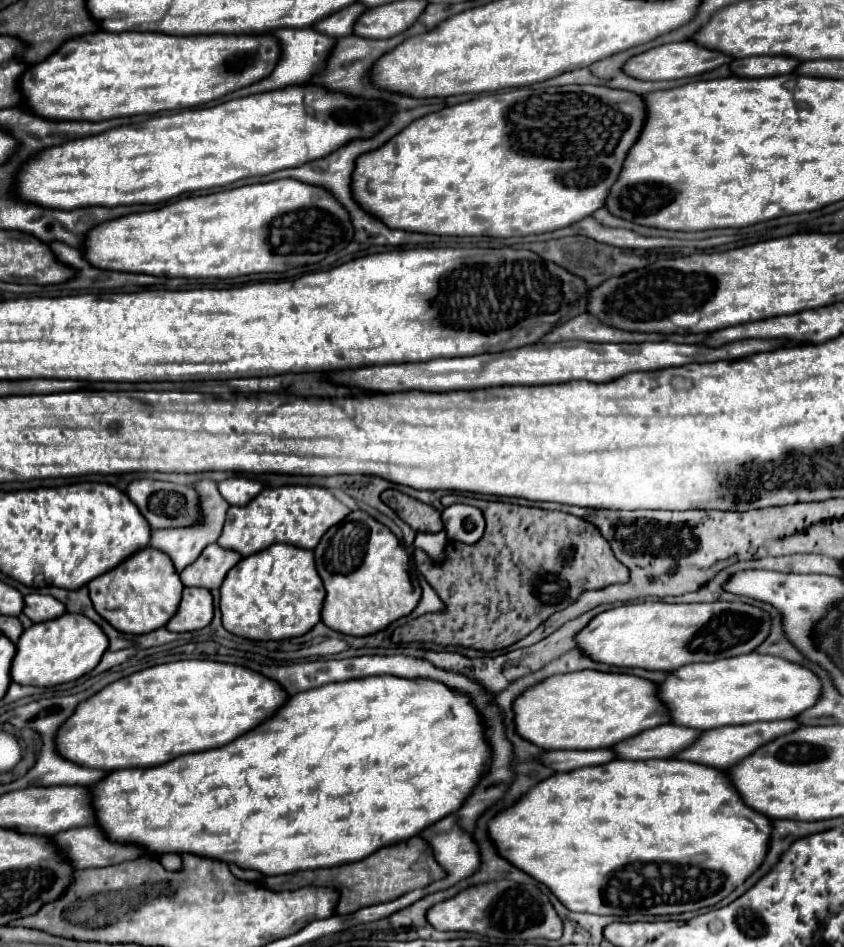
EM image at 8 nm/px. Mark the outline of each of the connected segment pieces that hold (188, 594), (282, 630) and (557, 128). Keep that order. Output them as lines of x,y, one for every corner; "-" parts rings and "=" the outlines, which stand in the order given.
186,587
182,593
182,603
176,615
168,621
166,629
176,633
198,631
210,625
214,617
214,601
210,591
200,587
=
282,543
244,557
226,575
220,593
224,629
254,641
282,641
308,633
320,621
326,597
312,551
=
564,85
564,87
546,87
546,89
522,87
522,89
512,89
506,93
476,97
472,101
466,101
454,107
444,107
436,113
428,113
416,119
414,123
410,123
398,135
394,135
388,143
378,147
378,151
368,151
366,155
360,155
356,159
354,175
350,183
352,197
362,209
366,209
366,213
386,223
386,227
400,229
400,231
414,231
414,233
426,233
426,235
454,235
454,237
464,237
464,235
524,237
530,233
554,231
554,229
572,225
592,215
596,209
604,207
606,193
618,179
626,151
638,139
644,119
646,119
646,109
640,95
630,93
630,91
610,89
610,87
598,87
598,85

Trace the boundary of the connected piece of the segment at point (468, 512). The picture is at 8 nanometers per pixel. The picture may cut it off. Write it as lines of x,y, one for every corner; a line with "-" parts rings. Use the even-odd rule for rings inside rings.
450,505
442,511
442,523
448,539
462,543
478,543
484,535
484,517
480,509
470,505

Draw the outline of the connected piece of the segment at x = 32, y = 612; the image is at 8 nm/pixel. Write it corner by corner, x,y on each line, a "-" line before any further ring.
32,593
24,597
24,615
32,621
32,623
42,623
42,621
50,621
54,617
60,617
64,613
64,605
54,599
52,595
40,595
40,593

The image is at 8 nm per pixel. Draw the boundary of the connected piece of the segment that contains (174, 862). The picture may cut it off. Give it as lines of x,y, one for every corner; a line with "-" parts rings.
164,854
159,858
161,865
168,871
182,871
182,859
176,854

